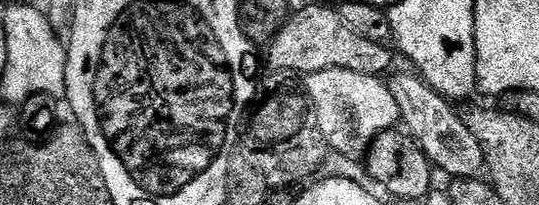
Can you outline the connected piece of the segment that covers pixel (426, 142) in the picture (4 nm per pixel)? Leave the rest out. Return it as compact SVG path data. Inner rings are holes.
M395 72L388 81L392 99L396 99L398 104L401 124L403 126L406 124L405 132L424 150L431 166L438 171L443 169L448 175L447 178L478 177L484 169L480 143L476 143L472 131L464 127L455 106L440 96L432 86L427 85L417 72L409 72L398 74Z

